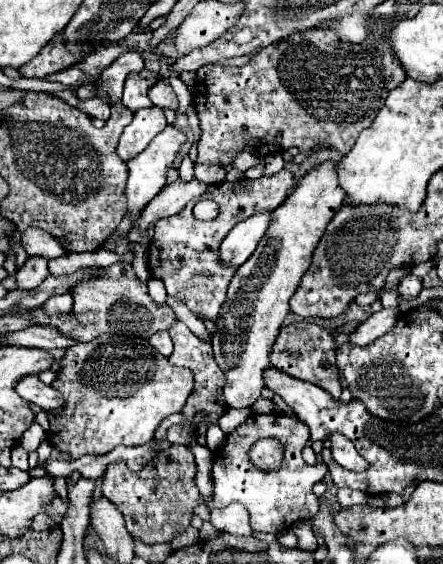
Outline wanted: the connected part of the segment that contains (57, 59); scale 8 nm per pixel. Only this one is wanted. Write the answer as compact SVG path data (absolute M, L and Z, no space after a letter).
M57 34L49 44L43 46L43 50L31 62L21 66L19 72L25 78L45 78L47 74L65 70L73 64L75 64L75 58L65 48L61 34Z

